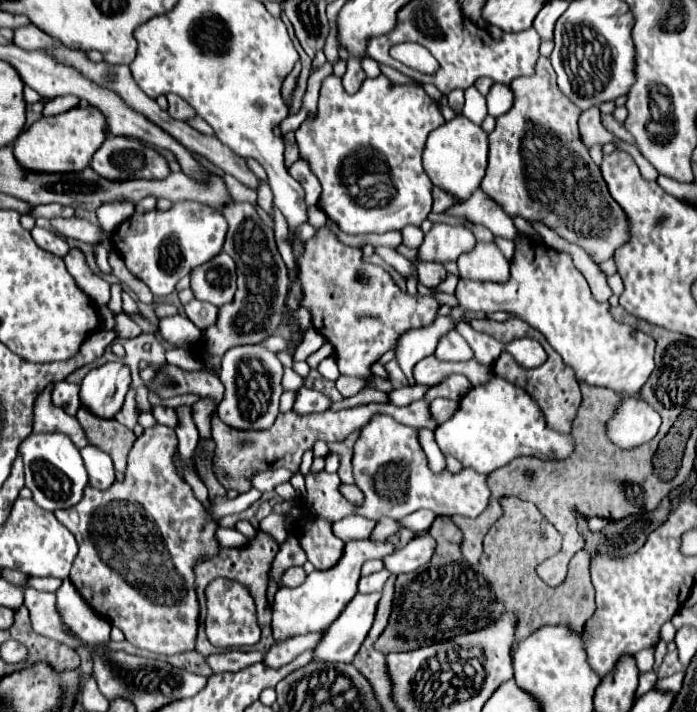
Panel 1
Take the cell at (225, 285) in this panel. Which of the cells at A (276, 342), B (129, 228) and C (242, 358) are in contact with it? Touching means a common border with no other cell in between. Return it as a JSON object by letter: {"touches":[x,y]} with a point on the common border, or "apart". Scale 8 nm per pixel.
{"A":"apart","B":{"touches":[205,262]},"C":"apart"}

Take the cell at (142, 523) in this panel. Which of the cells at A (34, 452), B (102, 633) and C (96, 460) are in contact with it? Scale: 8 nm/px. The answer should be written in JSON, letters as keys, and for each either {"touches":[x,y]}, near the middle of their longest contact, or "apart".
{"A":{"touches":[74,505]},"B":{"touches":[88,603]},"C":{"touches":[101,489]}}

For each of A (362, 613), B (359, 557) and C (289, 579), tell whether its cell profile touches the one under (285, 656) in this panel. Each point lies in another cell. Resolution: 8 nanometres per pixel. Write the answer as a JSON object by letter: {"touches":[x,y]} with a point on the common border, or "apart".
{"A":{"touches":[317,642]},"B":{"touches":[297,636]},"C":"apart"}

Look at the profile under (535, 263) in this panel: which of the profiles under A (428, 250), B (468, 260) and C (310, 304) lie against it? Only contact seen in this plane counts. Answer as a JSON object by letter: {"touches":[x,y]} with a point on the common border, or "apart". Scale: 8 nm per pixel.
{"A":"apart","B":{"touches":[489,280]},"C":{"touches":[412,329]}}

